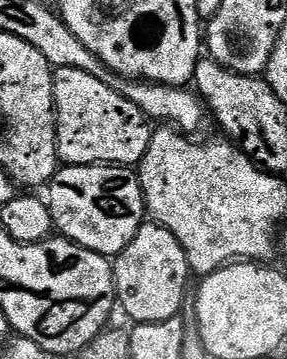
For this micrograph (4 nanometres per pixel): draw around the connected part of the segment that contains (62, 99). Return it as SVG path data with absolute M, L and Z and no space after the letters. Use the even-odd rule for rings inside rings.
M58 67L53 72L53 105L57 112L57 157L62 164L95 166L97 164L137 165L153 139L150 120L127 97L103 81L79 69Z

